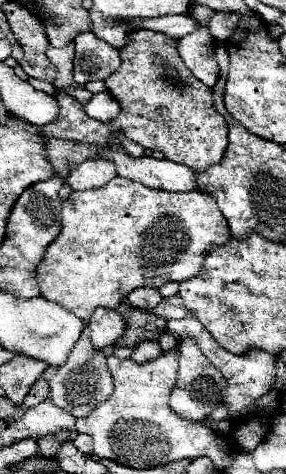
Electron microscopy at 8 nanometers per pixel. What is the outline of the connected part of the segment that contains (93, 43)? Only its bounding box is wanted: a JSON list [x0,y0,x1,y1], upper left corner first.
[74,33,120,85]

